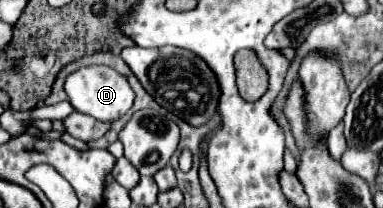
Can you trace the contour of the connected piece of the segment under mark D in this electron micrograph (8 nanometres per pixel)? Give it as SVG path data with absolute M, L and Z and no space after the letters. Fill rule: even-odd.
M89 65L89 67L77 69L75 73L67 75L63 89L75 111L91 115L97 121L107 121L107 123L125 115L131 109L133 99L135 99L135 93L129 87L127 79L121 73L117 73L115 69L105 67L105 65Z

